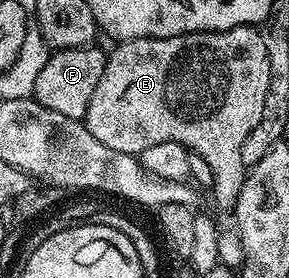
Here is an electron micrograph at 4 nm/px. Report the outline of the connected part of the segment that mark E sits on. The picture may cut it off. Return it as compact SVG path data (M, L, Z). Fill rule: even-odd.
M240 25L234 29L222 29L215 33L180 33L177 37L135 37L132 41L121 41L106 56L103 75L95 87L95 93L91 95L91 103L87 107L83 118L87 131L99 139L109 149L120 153L132 153L140 155L147 151L147 147L153 147L155 143L178 141L186 149L197 154L206 161L208 167L214 173L214 183L211 194L223 208L232 210L239 199L239 191L245 182L247 166L243 163L243 142L247 135L261 121L263 115L263 99L267 99L267 83L269 82L269 64L267 63L267 47L263 47L263 35L260 28L251 25Z

